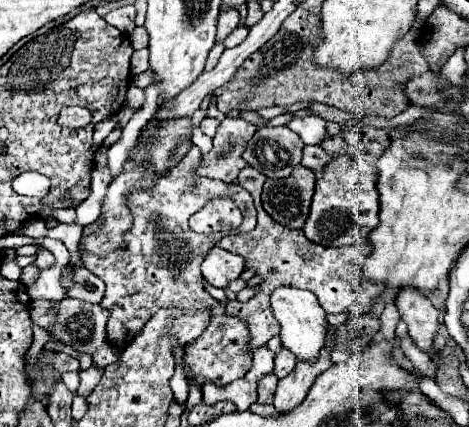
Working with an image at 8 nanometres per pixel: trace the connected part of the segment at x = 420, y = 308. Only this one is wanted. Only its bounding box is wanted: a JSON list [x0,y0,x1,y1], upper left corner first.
[395,288,439,354]

